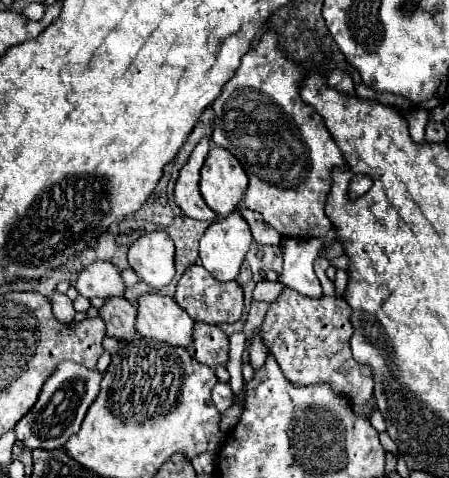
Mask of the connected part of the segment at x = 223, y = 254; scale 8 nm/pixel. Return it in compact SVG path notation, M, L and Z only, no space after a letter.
M239 212L213 222L199 240L201 266L217 280L235 280L251 244L251 232Z

